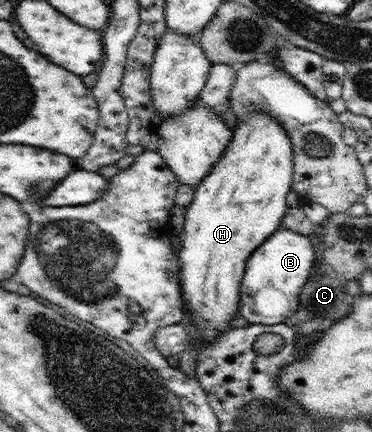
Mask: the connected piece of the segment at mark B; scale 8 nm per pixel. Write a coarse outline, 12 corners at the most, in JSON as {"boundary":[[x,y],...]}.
{"boundary":[[280,225],[252,252],[238,314],[294,315],[319,266],[310,237]]}

